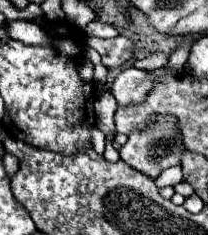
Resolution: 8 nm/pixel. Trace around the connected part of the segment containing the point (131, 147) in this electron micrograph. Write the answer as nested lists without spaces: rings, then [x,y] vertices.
[[[155,115],[149,125],[143,129],[133,129],[127,143],[119,149],[121,159],[131,165],[133,169],[157,179],[157,175],[173,165],[181,165],[181,157],[185,153],[183,145],[183,133],[181,133],[181,123],[173,115]]]

